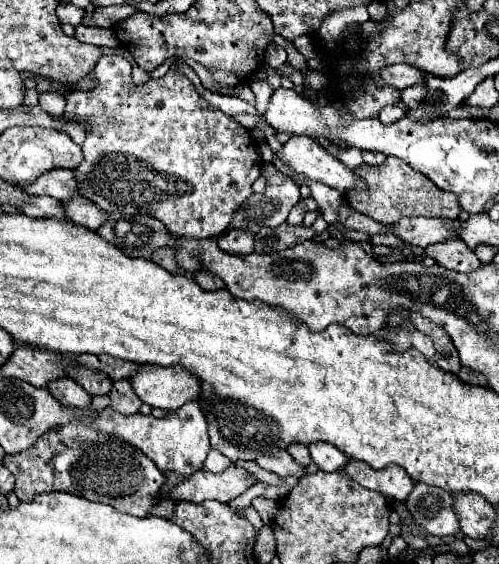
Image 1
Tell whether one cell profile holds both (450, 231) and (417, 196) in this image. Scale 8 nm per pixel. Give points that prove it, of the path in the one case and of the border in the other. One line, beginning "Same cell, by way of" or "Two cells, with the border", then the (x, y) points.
Two cells, with the border (391, 225), (397, 224), (401, 219), (404, 219), (405, 217), (440, 217), (458, 221)

